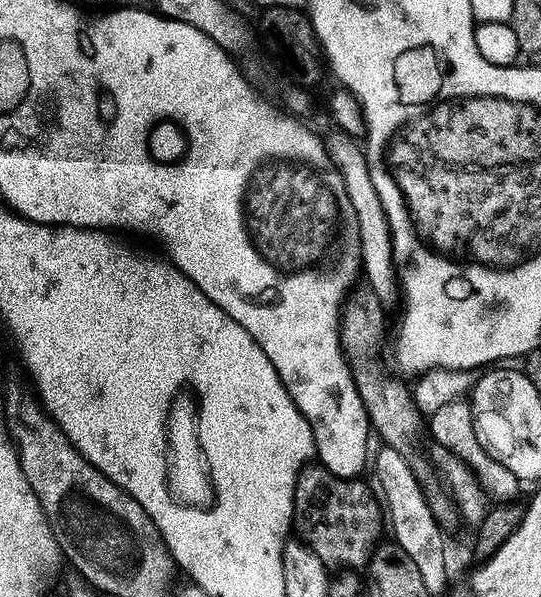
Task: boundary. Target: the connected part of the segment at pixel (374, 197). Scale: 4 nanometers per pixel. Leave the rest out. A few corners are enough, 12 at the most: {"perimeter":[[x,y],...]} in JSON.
{"perimeter":[[356,140],[326,149],[360,229],[364,278],[390,303],[399,293],[393,239]]}

